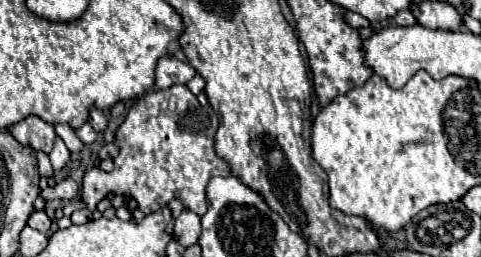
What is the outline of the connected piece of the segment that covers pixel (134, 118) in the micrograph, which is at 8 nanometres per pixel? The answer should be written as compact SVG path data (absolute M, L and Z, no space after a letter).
M186 85L146 93L144 99L128 111L128 117L116 131L116 145L120 147L120 155L114 161L116 169L84 177L80 195L86 207L94 211L96 203L108 197L108 193L120 193L134 197L146 215L158 211L158 207L174 197L178 197L186 209L204 215L206 183L216 175L230 175L228 163L218 159L214 151L216 129L218 115L212 109L206 113Z

